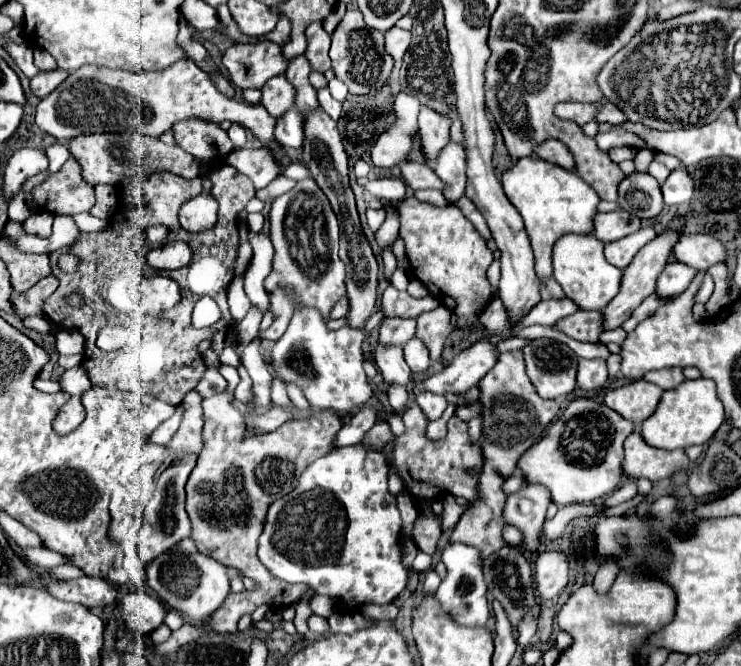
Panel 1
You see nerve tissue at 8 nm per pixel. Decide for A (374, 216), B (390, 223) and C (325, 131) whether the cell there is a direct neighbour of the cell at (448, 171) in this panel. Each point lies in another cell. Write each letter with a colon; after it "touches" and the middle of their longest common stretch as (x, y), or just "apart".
A: apart
B: apart
C: apart

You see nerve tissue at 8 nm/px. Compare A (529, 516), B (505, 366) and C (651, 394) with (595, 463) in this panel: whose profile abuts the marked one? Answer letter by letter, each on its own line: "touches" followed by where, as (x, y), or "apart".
A: touches (543, 485)
B: touches (538, 440)
C: touches (618, 412)

